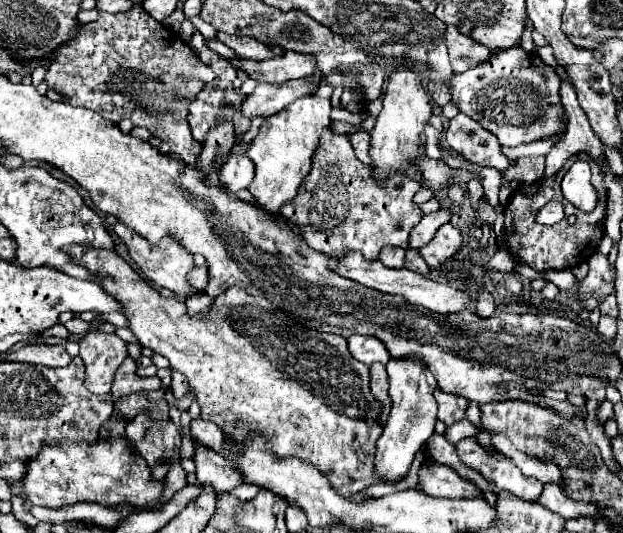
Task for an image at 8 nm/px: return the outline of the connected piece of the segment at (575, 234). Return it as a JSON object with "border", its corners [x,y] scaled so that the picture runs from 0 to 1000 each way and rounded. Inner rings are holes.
{"border":[[[925,287],[918,291],[909,310],[886,332],[870,332],[857,343],[848,347],[831,347],[828,358],[822,362],[819,377],[809,388],[809,460],[819,471],[819,478],[825,482],[825,490],[831,493],[844,493],[848,501],[854,501],[857,508],[876,508],[876,505],[918,505],[925,497],[931,497],[934,490],[941,490],[957,471],[970,443],[968,411],[973,396],[973,351],[963,328],[963,313],[950,302],[947,291],[941,287]],[[921,298],[937,298],[947,306],[950,313],[950,347],[960,362],[960,385],[953,396],[931,396],[928,388],[921,388],[915,377],[905,373],[902,358],[899,358],[899,340],[905,332],[905,325],[915,317],[915,310],[921,306]],[[880,377],[899,377],[909,403],[925,403],[928,415],[921,422],[915,422],[909,411],[902,411],[899,418],[880,426],[880,422],[867,422],[860,418],[860,403],[864,396],[880,381]]]}

